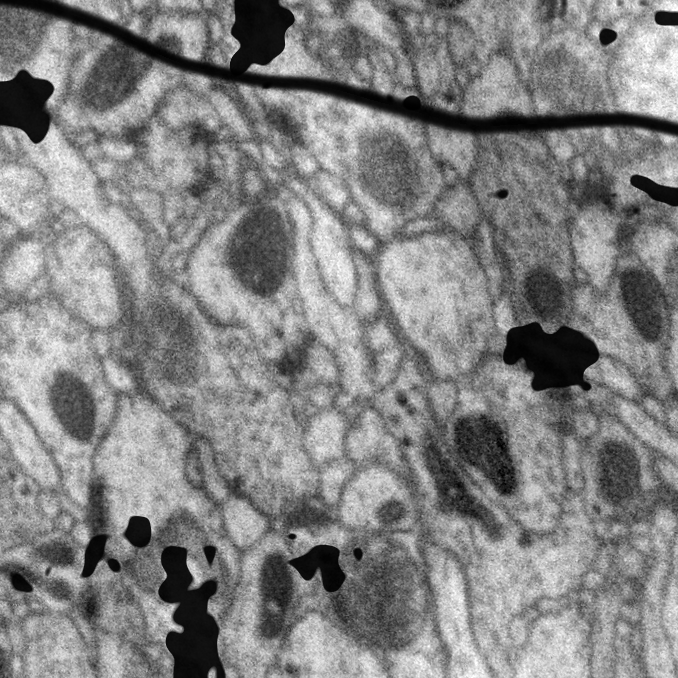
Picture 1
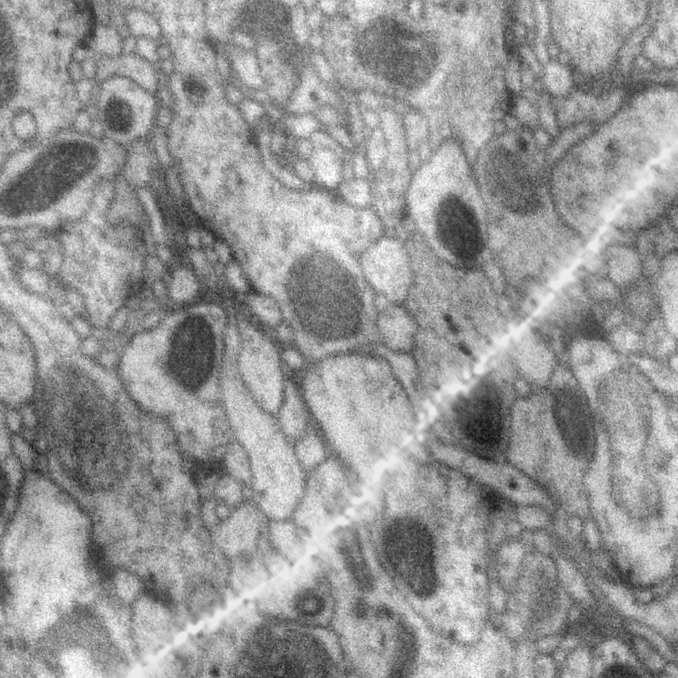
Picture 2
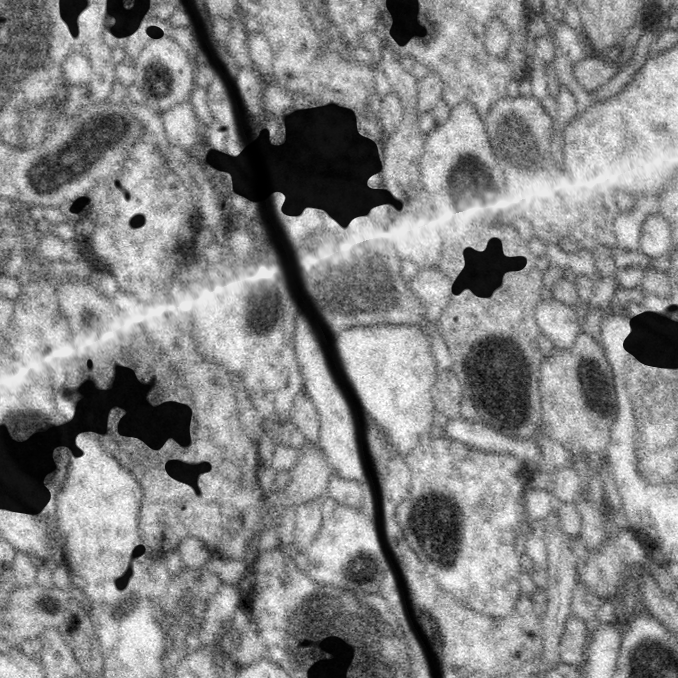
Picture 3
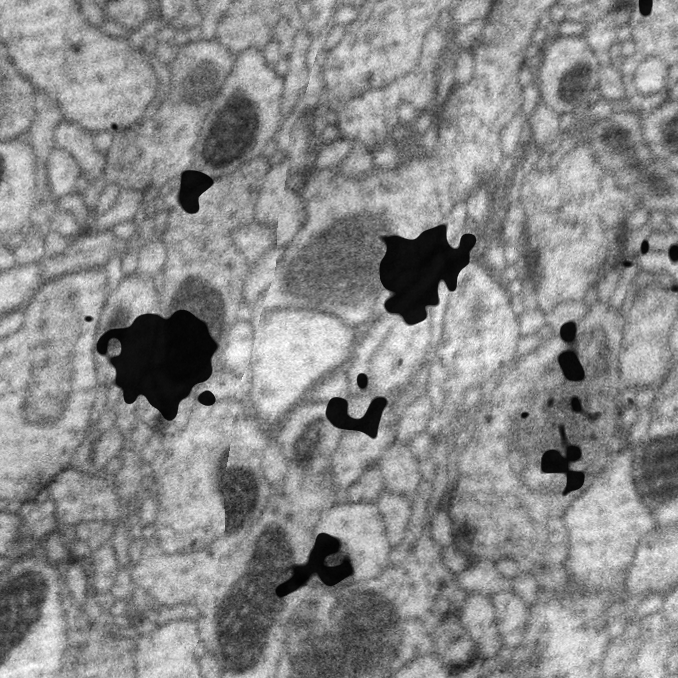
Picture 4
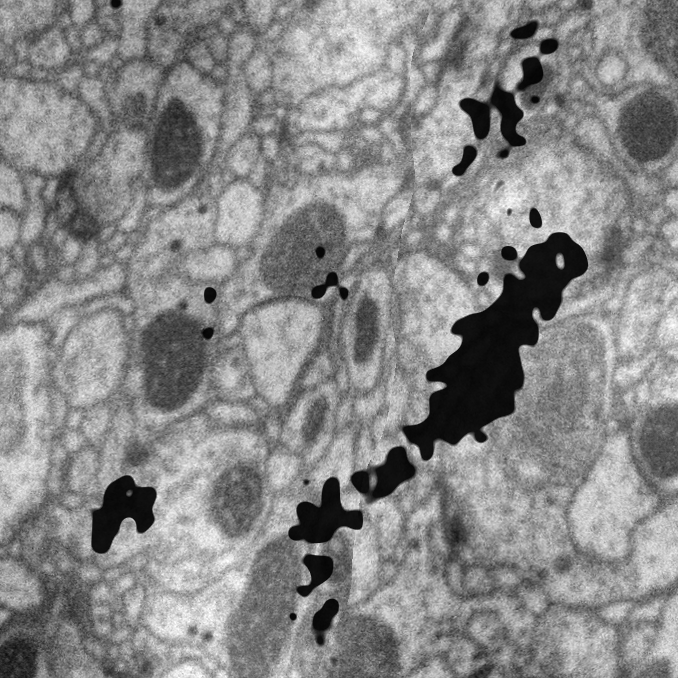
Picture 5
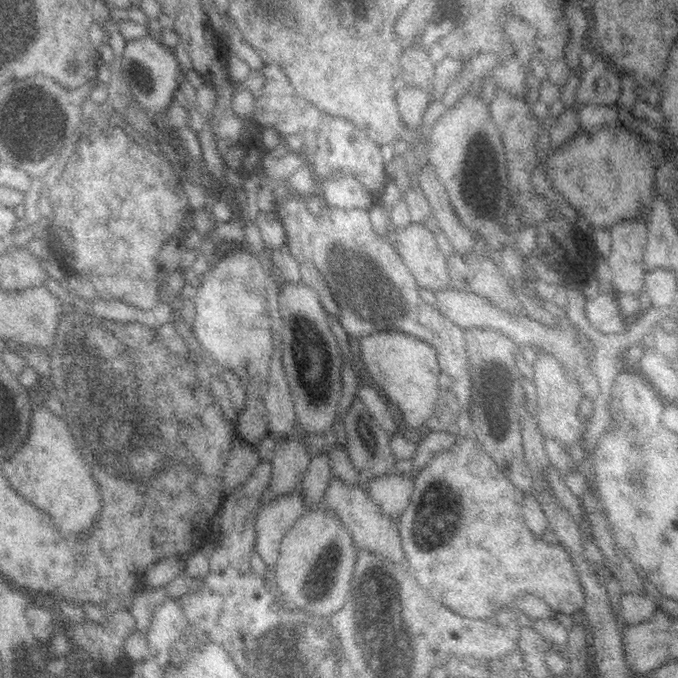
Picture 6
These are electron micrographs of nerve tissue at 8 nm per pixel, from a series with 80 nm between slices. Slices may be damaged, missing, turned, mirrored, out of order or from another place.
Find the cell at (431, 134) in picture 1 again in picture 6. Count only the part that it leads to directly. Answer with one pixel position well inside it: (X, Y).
(418, 248)

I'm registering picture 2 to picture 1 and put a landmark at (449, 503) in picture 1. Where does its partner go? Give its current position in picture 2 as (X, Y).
(367, 608)

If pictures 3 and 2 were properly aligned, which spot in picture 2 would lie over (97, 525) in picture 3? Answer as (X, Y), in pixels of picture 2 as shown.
(37, 556)

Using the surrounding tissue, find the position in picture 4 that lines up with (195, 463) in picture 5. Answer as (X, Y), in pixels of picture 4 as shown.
(203, 430)

